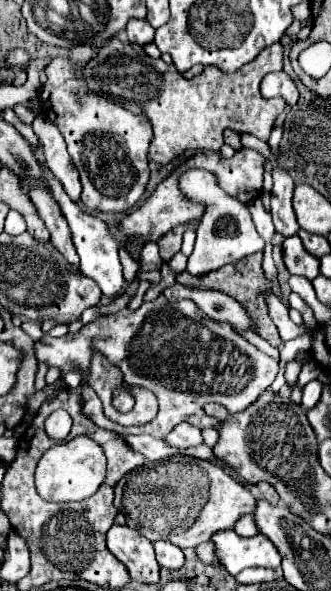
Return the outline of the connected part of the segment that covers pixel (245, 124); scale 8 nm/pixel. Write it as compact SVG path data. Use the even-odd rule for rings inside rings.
M113 38L83 72L91 90L105 94L109 100L123 104L123 108L135 114L145 114L151 120L155 138L149 148L149 158L157 164L169 164L187 150L219 150L223 146L221 138L225 128L231 128L237 134L253 134L259 140L269 138L269 128L273 126L277 112L283 110L285 100L263 100L259 84L265 74L277 70L283 70L281 42L267 46L251 64L245 64L231 76L217 68L205 68L199 76L189 80L183 78L173 64L165 64L161 58L153 60L141 48Z

